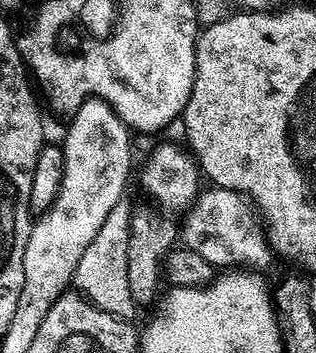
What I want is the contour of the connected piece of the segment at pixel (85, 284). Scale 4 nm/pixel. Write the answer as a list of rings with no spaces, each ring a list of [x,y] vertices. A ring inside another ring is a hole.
[[[121,200],[113,204],[112,211],[105,216],[101,228],[85,248],[85,256],[81,256],[81,264],[77,264],[74,287],[88,298],[97,308],[109,312],[118,318],[134,319],[137,304],[133,300],[133,292],[129,292],[129,264],[127,263],[127,249],[131,235],[132,207],[126,206]]]

